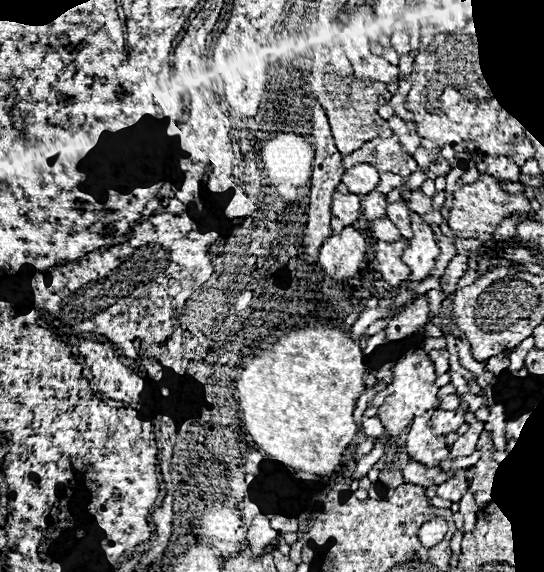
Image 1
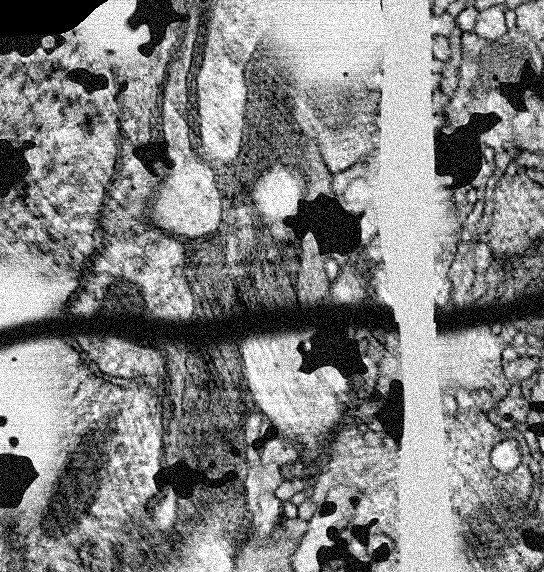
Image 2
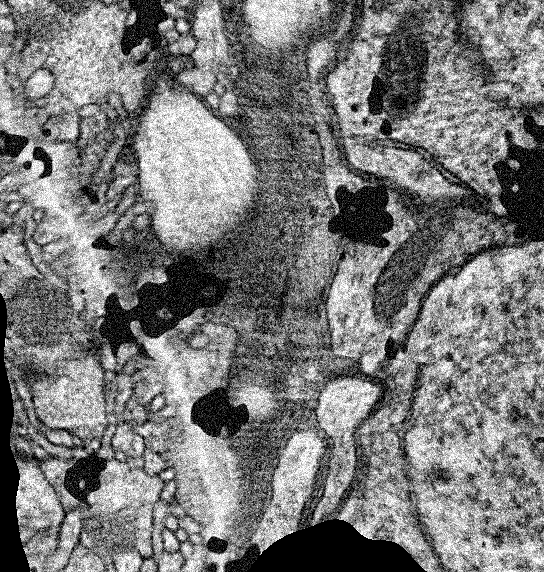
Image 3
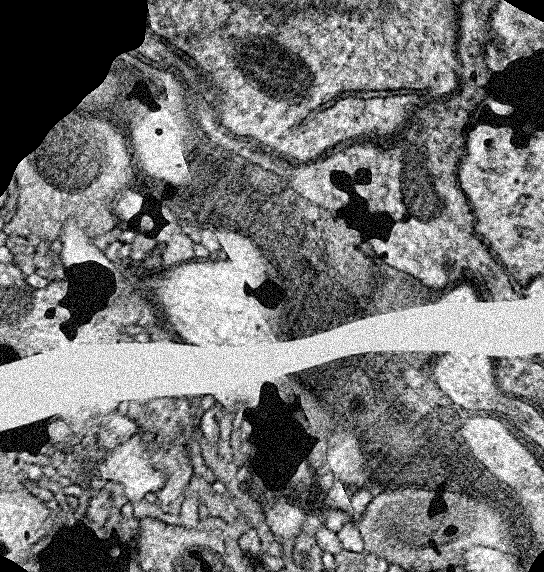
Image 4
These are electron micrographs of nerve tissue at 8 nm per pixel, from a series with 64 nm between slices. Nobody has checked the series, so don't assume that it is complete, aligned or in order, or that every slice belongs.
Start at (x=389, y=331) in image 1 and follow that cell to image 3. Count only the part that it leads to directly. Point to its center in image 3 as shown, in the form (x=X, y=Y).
(x=104, y=225)

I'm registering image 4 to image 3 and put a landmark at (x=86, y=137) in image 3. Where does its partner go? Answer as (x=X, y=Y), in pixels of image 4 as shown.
(x=145, y=419)

